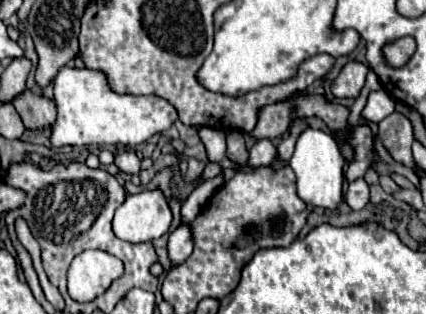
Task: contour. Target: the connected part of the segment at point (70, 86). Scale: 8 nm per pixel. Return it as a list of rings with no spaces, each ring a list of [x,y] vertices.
[[[63,67],[55,77],[55,103],[57,103],[57,121],[51,125],[49,141],[53,147],[65,145],[117,145],[117,147],[135,147],[145,143],[149,137],[169,129],[177,119],[175,107],[157,97],[135,97],[135,95],[117,95],[109,89],[107,77],[99,71],[87,67]]]

